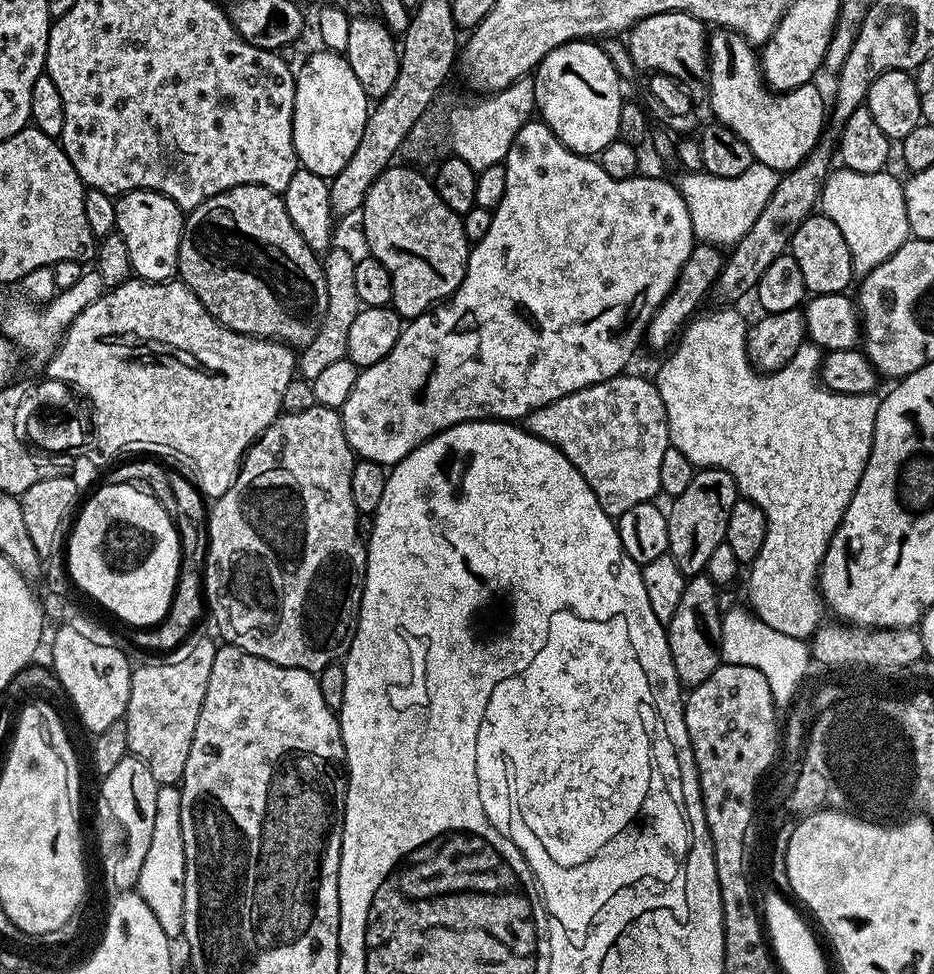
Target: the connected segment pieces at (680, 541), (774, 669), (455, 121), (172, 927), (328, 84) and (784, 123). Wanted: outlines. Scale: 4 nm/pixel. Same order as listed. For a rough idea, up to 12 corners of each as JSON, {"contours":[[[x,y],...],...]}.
{"contours":[[[721,468],[693,471],[667,509],[667,555],[699,576],[738,499]],[[747,607],[730,620],[727,663],[762,670],[777,709],[810,665],[805,641]],[[531,75],[448,116],[453,155],[503,163],[536,110]],[[158,787],[135,891],[169,941],[184,934],[182,798]],[[341,53],[295,73],[294,150],[331,178],[362,142],[370,97]],[[707,37],[713,117],[755,163],[791,172],[820,140],[815,83],[773,92],[757,49]]]}

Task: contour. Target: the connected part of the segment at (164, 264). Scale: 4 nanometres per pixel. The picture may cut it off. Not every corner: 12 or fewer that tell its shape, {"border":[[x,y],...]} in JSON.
{"border":[[125,192],[116,231],[139,279],[177,275],[185,213],[160,192]]}

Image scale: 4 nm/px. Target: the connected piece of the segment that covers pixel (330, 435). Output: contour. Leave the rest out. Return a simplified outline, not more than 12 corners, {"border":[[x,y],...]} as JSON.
{"border":[[284,412],[208,513],[231,647],[319,674],[368,561],[341,413]]}

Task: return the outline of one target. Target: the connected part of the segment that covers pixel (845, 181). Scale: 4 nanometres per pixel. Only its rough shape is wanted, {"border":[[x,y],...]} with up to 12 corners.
{"border":[[829,172],[822,212],[862,278],[910,238],[904,184]]}

